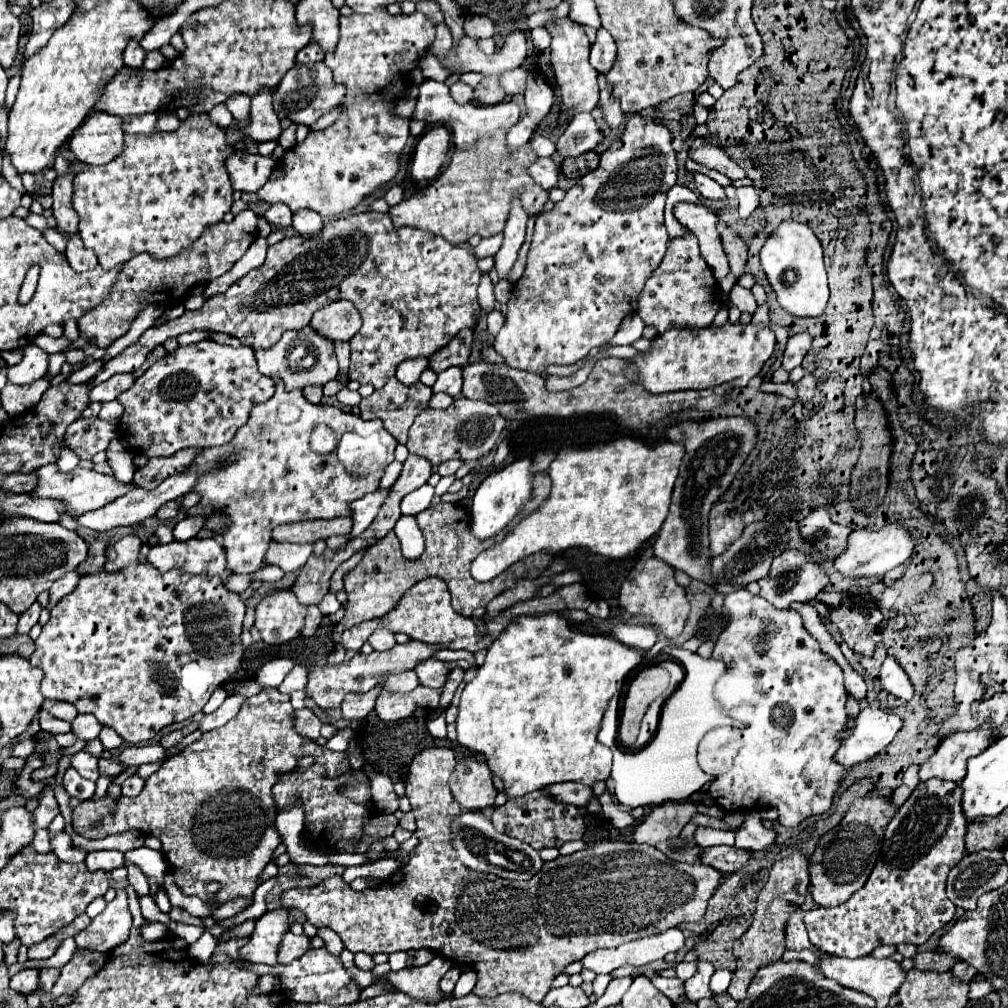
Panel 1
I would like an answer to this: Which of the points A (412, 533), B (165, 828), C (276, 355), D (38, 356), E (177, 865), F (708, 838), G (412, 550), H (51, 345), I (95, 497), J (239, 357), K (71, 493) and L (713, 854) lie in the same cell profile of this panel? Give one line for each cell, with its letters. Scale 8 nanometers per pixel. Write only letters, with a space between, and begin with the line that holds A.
A G
B E
C
D
F
H
I K
J
L

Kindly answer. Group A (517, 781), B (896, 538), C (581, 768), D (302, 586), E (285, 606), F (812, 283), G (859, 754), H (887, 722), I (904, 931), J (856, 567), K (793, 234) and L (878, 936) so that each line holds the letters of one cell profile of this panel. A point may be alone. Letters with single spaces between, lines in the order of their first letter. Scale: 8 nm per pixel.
A C
B J
D
E
F K
G H
I L

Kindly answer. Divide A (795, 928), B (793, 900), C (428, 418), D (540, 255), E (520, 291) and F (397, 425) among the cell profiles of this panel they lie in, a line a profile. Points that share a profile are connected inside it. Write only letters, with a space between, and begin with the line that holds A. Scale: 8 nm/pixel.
A
B
C
D E
F

